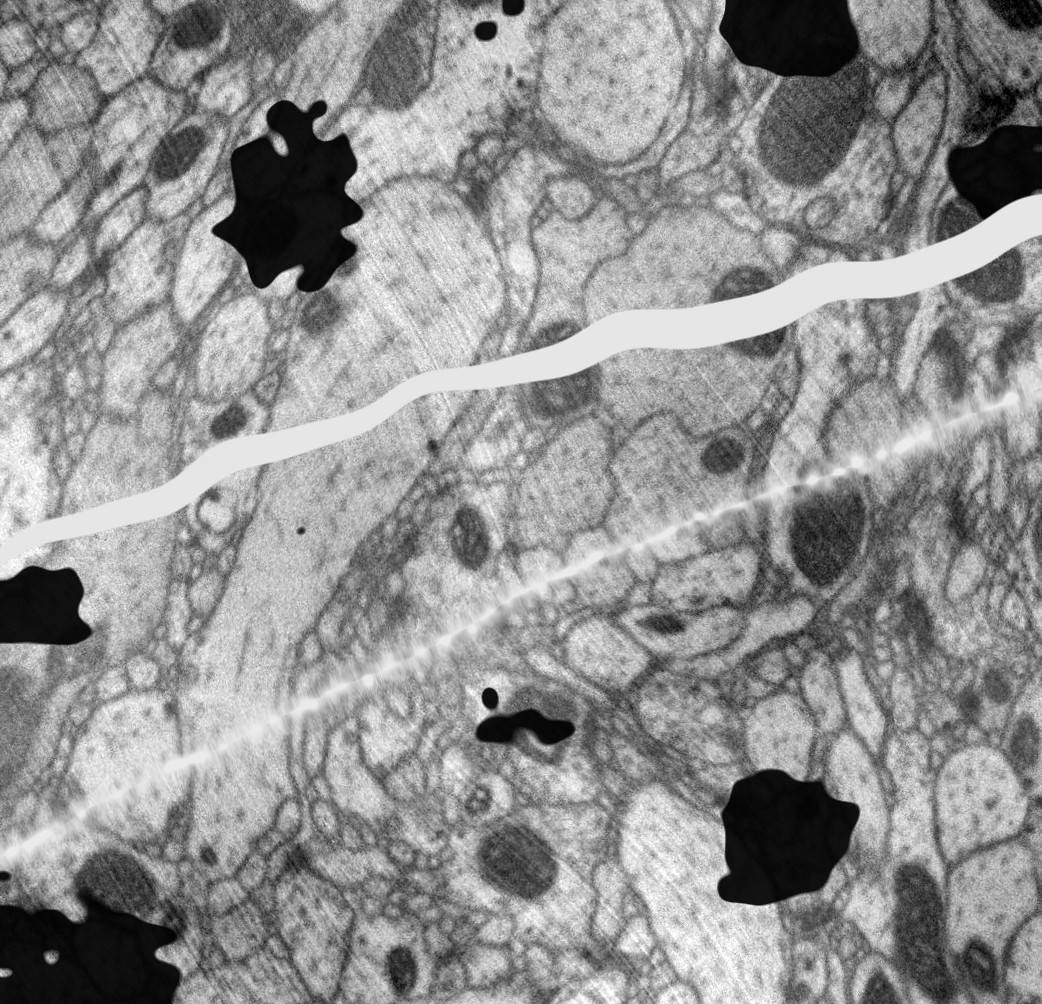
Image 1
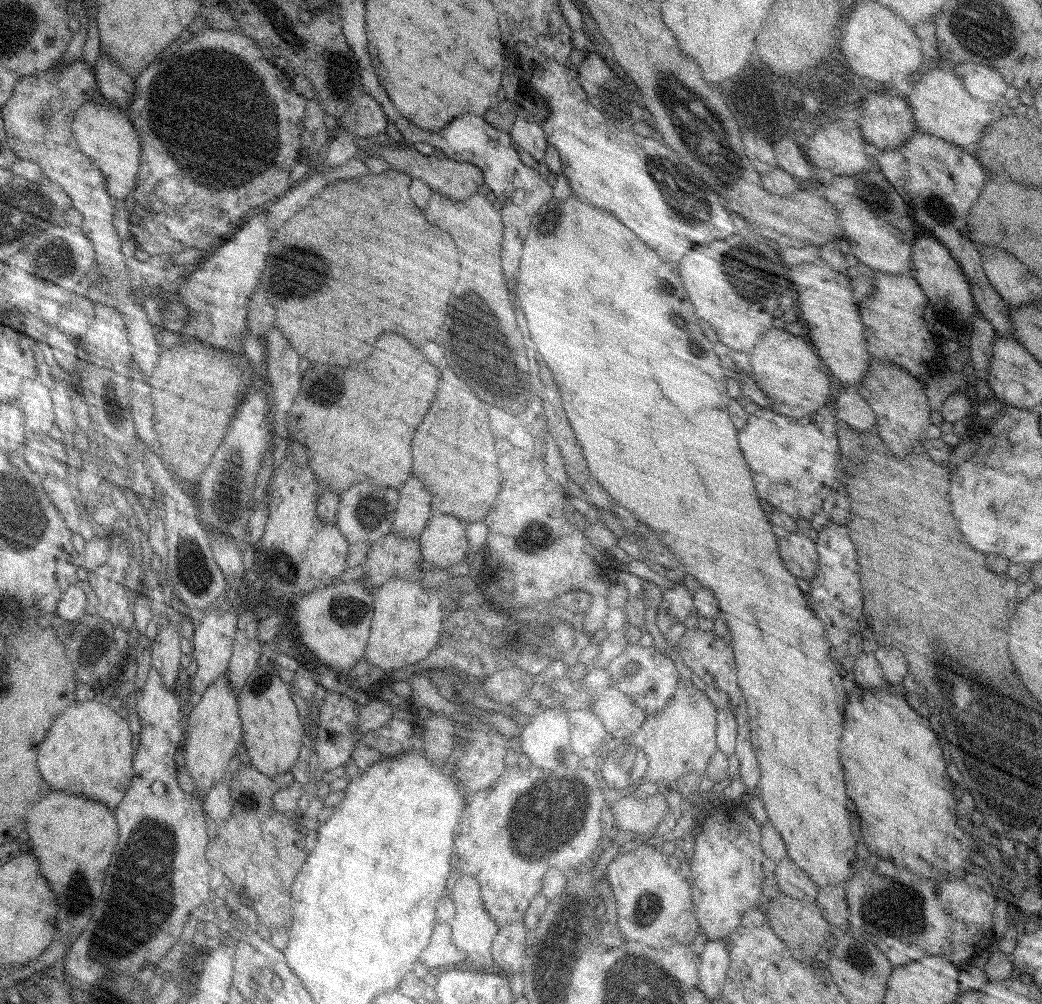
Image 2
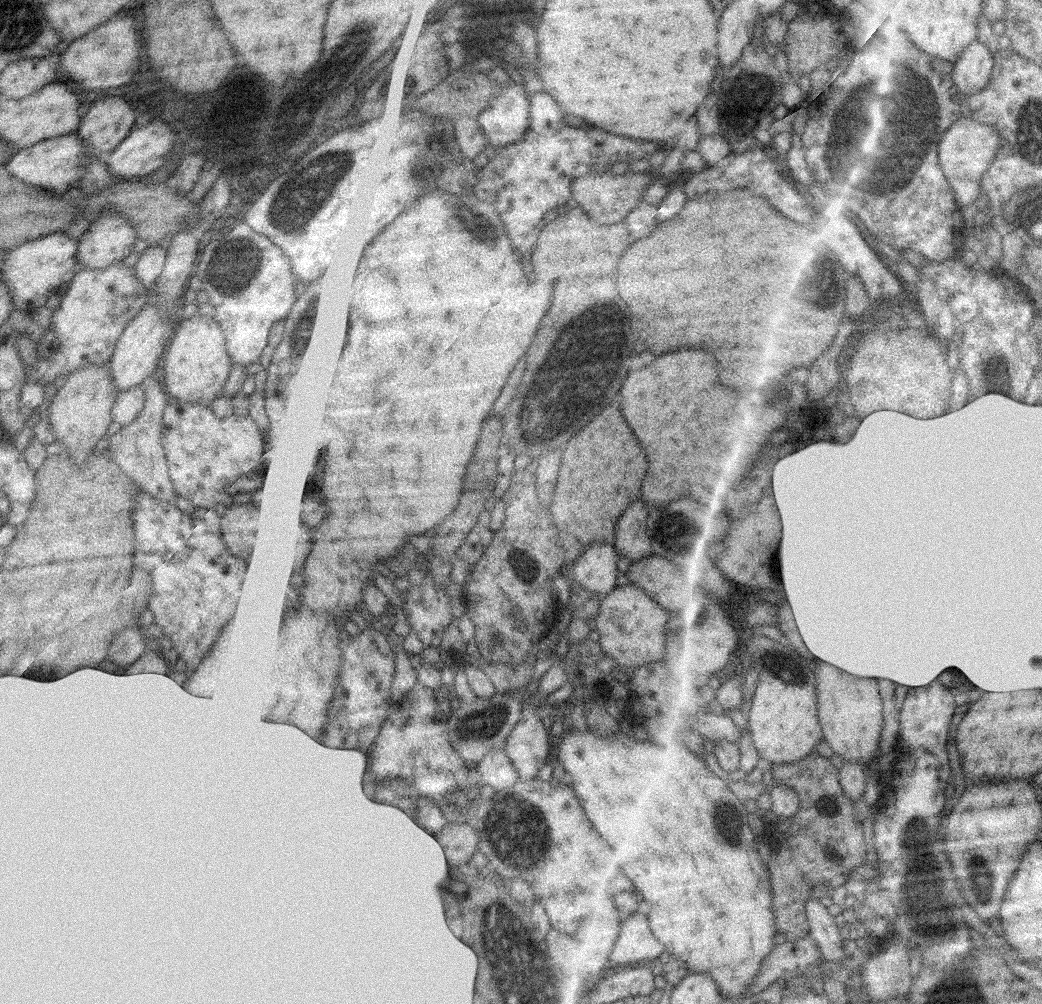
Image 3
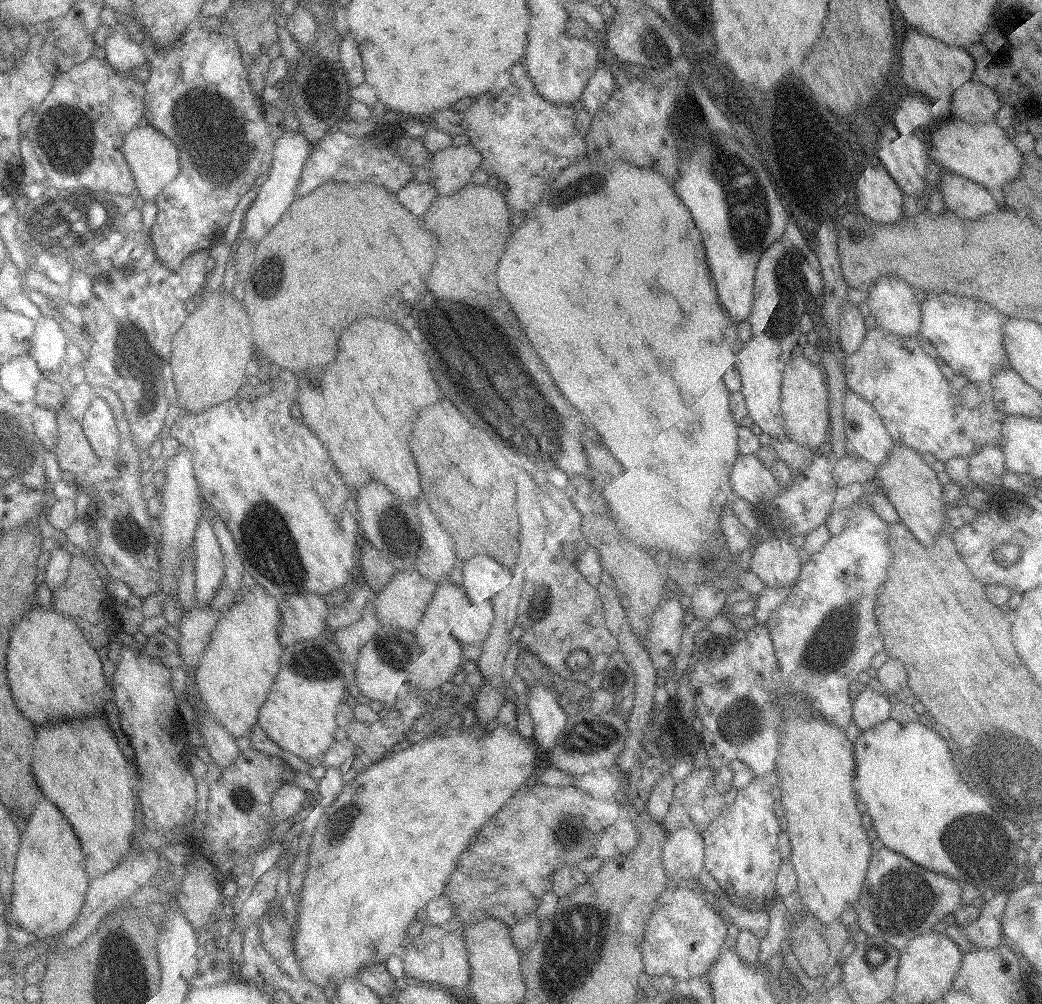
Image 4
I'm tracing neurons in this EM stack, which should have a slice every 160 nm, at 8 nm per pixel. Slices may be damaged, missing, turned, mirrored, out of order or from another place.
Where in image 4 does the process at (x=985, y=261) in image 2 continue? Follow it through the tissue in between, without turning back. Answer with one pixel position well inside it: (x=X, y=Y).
(x=1032, y=351)

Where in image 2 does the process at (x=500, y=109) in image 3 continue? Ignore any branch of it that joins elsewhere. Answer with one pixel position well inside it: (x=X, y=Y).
(x=530, y=136)

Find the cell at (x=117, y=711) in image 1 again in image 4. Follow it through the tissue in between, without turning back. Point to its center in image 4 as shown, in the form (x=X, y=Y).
(x=903, y=771)

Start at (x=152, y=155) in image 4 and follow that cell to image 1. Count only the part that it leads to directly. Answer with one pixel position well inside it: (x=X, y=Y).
(x=916, y=128)

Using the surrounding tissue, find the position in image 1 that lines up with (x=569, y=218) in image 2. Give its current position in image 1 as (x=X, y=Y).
(x=450, y=199)

